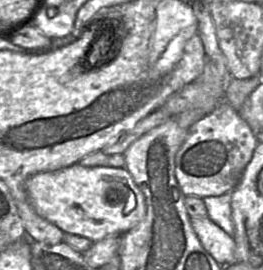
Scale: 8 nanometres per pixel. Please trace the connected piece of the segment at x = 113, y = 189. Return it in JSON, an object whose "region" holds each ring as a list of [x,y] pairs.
{"region":[[[75,163],[30,176],[25,189],[31,205],[41,217],[63,232],[83,236],[93,242],[126,233],[146,215],[144,194],[125,167],[85,167]]]}

